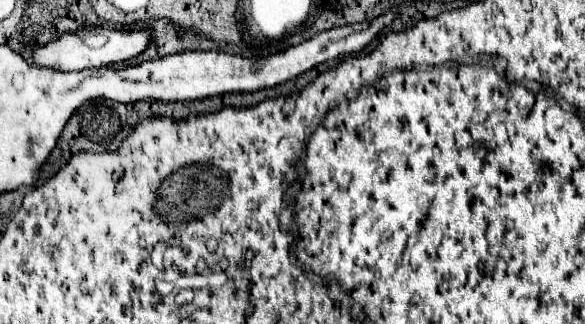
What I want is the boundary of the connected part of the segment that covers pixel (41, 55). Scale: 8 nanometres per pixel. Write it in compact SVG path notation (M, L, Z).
M82 27L76 33L62 35L60 39L48 43L46 47L26 53L24 59L32 65L40 67L60 67L62 71L84 71L94 67L106 67L110 63L118 63L124 59L132 59L140 55L150 41L150 31L110 31L110 29L98 29L98 27Z

